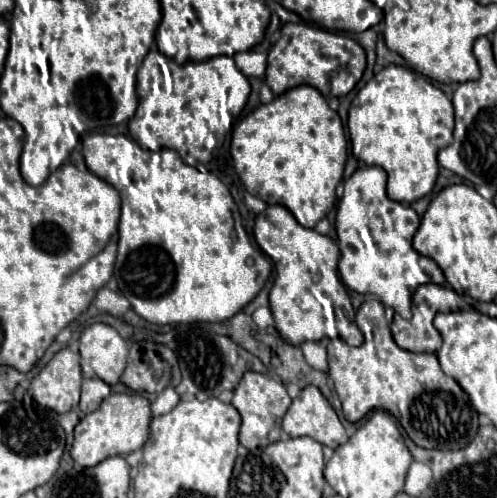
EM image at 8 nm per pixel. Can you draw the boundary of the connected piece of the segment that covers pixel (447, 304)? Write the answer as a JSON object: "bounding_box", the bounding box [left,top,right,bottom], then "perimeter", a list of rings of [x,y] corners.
{"bounding_box":[390,283,472,353],"perimeter":[[[424,283],[416,289],[416,293],[412,296],[412,319],[402,319],[400,315],[394,315],[390,329],[392,337],[396,344],[415,353],[436,353],[442,347],[442,337],[434,327],[434,315],[440,311],[460,311],[460,309],[468,309],[472,307],[470,303],[466,303],[454,289],[444,287],[444,285],[436,285],[436,283]]]}

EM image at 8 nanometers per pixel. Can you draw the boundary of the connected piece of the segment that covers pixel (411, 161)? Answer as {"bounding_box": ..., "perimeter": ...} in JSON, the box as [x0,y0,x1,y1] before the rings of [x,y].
{"bounding_box":[348,65,454,203],"perimeter":[[[388,65],[380,73],[376,73],[358,91],[348,111],[348,131],[350,131],[354,157],[364,161],[366,165],[382,167],[388,173],[386,191],[388,191],[388,197],[398,203],[408,203],[408,197],[416,201],[432,191],[438,177],[436,155],[440,149],[452,143],[452,129],[454,129],[452,101],[438,87],[428,83],[426,77],[400,65]]]}

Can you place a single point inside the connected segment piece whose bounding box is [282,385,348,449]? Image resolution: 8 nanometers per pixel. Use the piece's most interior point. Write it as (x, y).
(310, 414)

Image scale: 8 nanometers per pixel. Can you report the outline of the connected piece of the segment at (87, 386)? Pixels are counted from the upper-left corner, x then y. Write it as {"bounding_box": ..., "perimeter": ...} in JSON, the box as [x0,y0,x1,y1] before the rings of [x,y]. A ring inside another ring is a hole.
{"bounding_box":[80,377,110,413],"perimeter":[[[98,377],[84,379],[82,381],[82,399],[80,399],[82,413],[92,413],[102,403],[102,399],[108,395],[110,395],[108,383],[100,381]]]}

